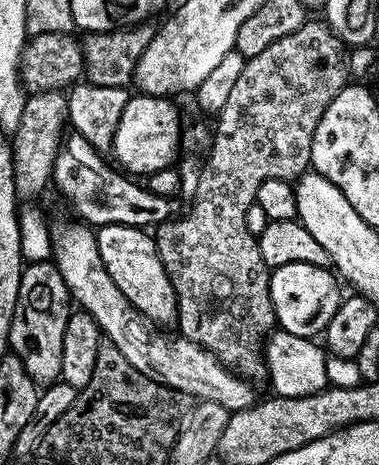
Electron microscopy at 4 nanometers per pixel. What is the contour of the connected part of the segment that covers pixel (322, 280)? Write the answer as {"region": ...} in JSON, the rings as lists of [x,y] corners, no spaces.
{"region":[[[287,264],[275,269],[270,276],[270,294],[277,325],[295,336],[319,337],[330,318],[334,318],[334,310],[338,310],[342,299],[335,279],[337,277],[328,268],[313,264]]]}

